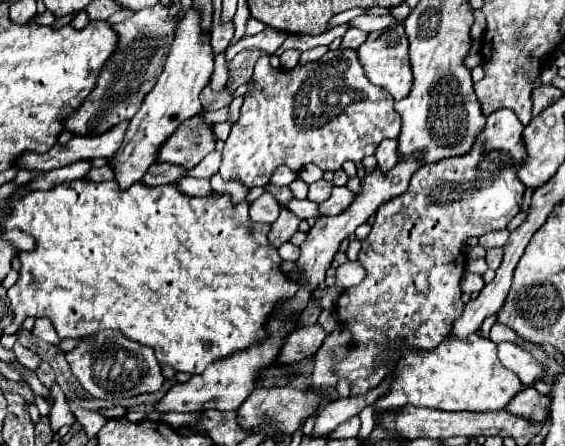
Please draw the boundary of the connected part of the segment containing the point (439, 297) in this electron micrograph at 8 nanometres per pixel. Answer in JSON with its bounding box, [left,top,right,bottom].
[336,109,526,395]

